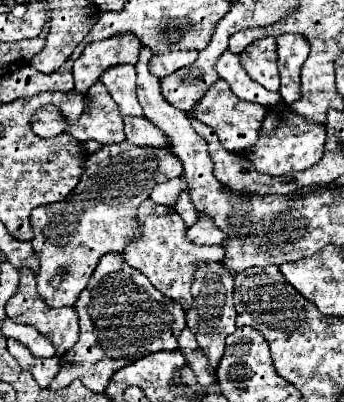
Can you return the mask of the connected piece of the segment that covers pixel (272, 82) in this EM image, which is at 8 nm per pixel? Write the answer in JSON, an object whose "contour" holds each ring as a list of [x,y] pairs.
{"contour":[[[273,36],[255,40],[239,54],[241,64],[251,80],[259,82],[267,90],[279,90],[279,74],[277,74],[277,42]]]}

